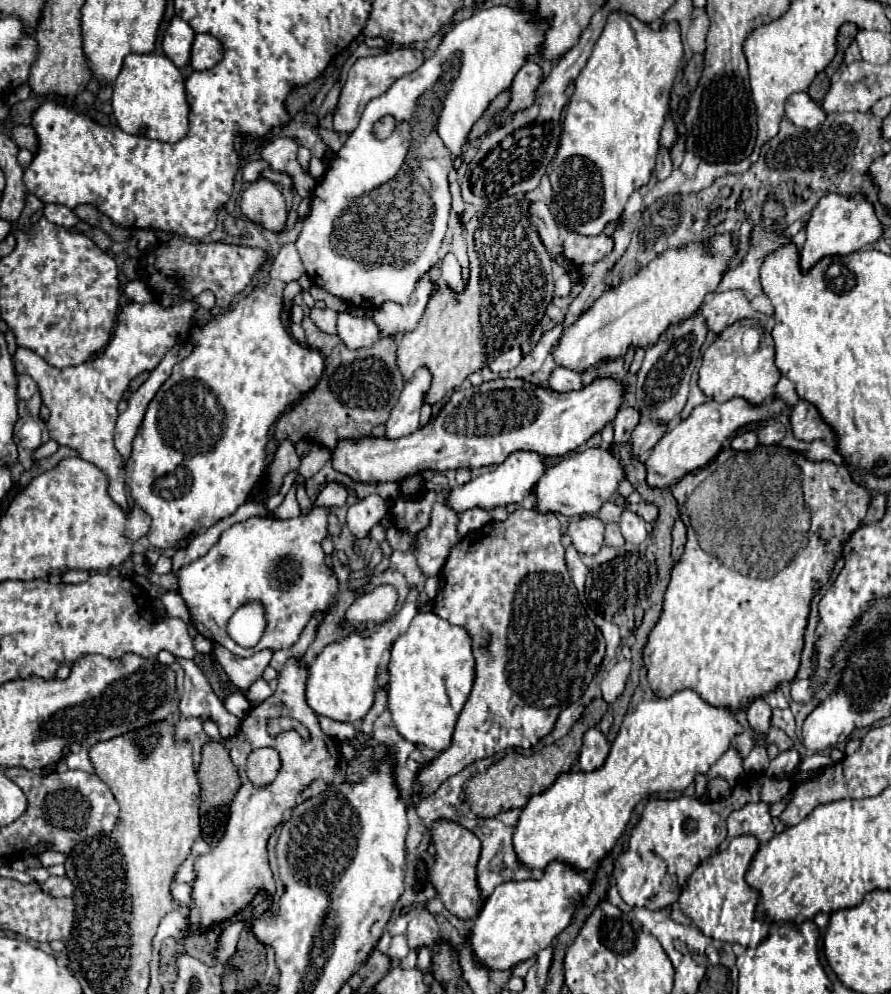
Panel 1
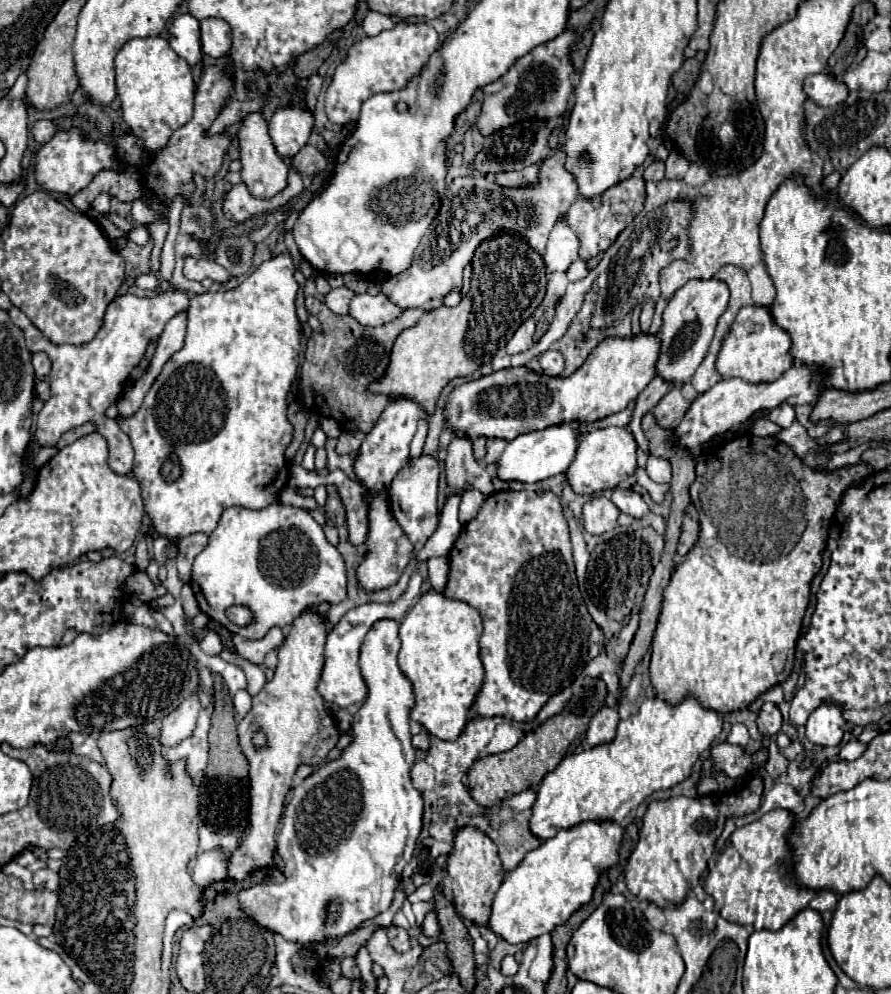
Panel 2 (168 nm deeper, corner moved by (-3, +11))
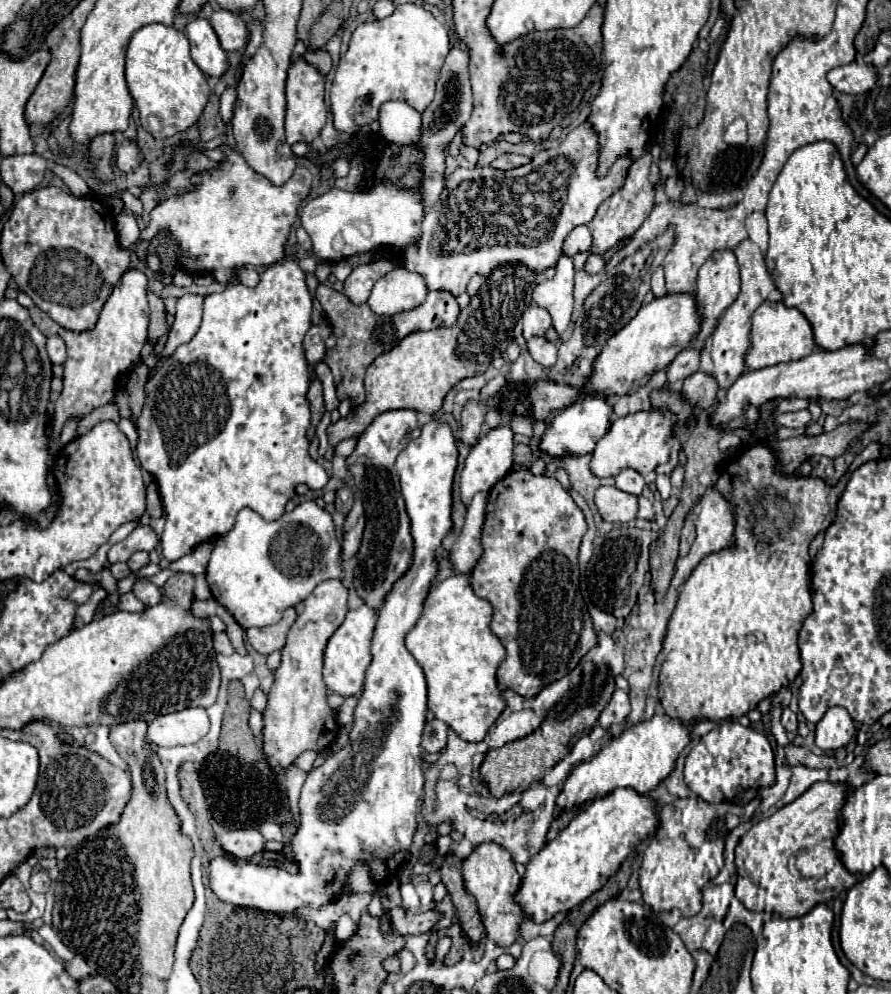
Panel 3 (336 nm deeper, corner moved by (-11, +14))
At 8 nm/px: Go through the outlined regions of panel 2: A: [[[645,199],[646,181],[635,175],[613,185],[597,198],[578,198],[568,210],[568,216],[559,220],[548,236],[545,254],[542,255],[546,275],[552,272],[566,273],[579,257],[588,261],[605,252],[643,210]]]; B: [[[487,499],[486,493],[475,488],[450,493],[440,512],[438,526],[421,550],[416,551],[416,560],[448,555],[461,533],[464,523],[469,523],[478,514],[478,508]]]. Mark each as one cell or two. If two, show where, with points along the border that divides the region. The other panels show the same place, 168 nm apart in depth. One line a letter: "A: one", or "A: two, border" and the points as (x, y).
A: two, border (566, 218), (566, 223), (579, 241), (579, 256)
B: two, border (463, 492), (458, 506), (458, 518), (463, 523)

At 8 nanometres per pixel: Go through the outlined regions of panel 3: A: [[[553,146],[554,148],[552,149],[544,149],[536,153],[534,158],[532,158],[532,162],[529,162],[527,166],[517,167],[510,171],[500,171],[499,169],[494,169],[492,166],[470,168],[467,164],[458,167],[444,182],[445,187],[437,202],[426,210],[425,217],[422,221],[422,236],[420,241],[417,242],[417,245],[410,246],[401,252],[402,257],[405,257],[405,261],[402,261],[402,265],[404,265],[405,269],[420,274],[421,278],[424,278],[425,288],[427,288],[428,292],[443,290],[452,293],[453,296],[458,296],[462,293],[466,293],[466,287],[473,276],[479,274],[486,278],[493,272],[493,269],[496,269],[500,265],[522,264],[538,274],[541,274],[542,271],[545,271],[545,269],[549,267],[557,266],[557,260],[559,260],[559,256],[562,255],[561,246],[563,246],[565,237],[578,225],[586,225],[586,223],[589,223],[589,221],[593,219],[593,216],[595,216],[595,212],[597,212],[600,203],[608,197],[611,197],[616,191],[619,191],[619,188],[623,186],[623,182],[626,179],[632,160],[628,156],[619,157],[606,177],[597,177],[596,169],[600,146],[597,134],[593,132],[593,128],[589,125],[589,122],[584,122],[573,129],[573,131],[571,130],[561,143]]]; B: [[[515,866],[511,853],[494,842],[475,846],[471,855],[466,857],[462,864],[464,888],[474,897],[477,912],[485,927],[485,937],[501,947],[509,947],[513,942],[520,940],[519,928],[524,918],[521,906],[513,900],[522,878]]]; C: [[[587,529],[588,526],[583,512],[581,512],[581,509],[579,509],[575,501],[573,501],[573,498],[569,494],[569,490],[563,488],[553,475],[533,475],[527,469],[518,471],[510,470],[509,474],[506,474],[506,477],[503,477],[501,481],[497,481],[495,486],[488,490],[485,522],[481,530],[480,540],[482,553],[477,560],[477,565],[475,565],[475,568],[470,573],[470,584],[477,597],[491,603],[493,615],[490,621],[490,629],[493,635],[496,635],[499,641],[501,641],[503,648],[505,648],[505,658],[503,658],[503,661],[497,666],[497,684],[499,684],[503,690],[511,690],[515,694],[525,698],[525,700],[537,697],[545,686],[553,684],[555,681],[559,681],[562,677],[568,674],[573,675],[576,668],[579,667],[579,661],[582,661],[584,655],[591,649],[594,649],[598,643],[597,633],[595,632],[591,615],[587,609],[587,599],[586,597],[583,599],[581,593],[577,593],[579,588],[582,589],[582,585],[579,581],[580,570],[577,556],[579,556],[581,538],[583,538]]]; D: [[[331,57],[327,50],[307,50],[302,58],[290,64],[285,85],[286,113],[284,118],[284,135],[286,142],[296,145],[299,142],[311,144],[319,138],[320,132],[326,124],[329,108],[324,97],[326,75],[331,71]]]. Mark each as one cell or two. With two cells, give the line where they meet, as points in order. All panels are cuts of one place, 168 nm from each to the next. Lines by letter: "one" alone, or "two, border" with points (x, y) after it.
A: one
B: one
C: one
D: two, border (301, 58), (313, 66), (324, 76)

